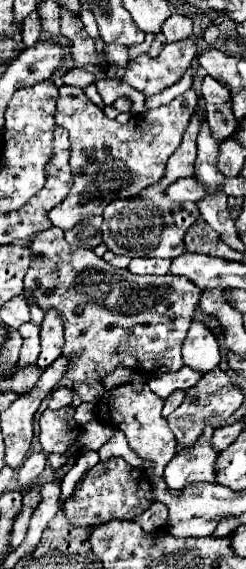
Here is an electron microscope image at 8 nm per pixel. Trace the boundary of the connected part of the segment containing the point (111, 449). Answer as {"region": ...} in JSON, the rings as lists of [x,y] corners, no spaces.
{"region":[[[115,432],[115,434],[99,448],[99,456],[101,456],[101,460],[113,458],[113,456],[121,456],[121,458],[125,458],[129,464],[133,464],[133,468],[141,468],[141,470],[151,470],[151,468],[153,468],[153,464],[149,464],[147,460],[139,460],[139,456],[129,448],[123,432]]]}

